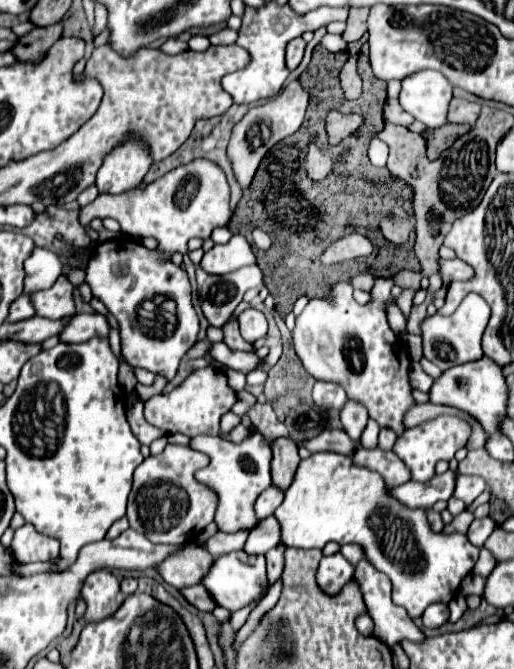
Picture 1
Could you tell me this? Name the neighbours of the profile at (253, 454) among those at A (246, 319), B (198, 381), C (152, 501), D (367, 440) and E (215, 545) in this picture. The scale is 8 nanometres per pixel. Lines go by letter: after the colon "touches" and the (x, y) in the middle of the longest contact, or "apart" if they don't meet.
A: apart
B: touches (205, 434)
C: touches (203, 483)
D: apart
E: touches (233, 532)

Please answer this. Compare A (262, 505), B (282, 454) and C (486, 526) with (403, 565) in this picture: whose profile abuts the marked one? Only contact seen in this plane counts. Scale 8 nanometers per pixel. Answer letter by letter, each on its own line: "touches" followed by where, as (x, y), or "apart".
A: touches (280, 503)
B: touches (293, 475)
C: touches (471, 542)

